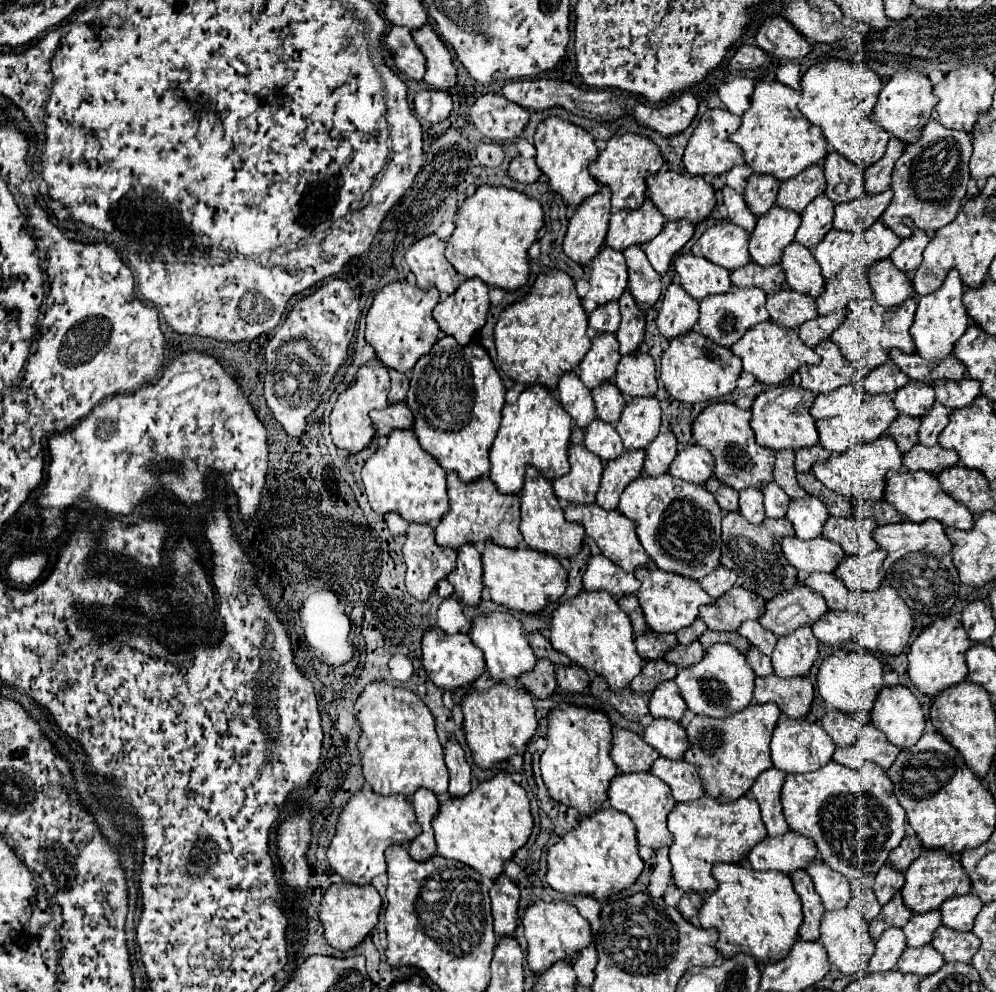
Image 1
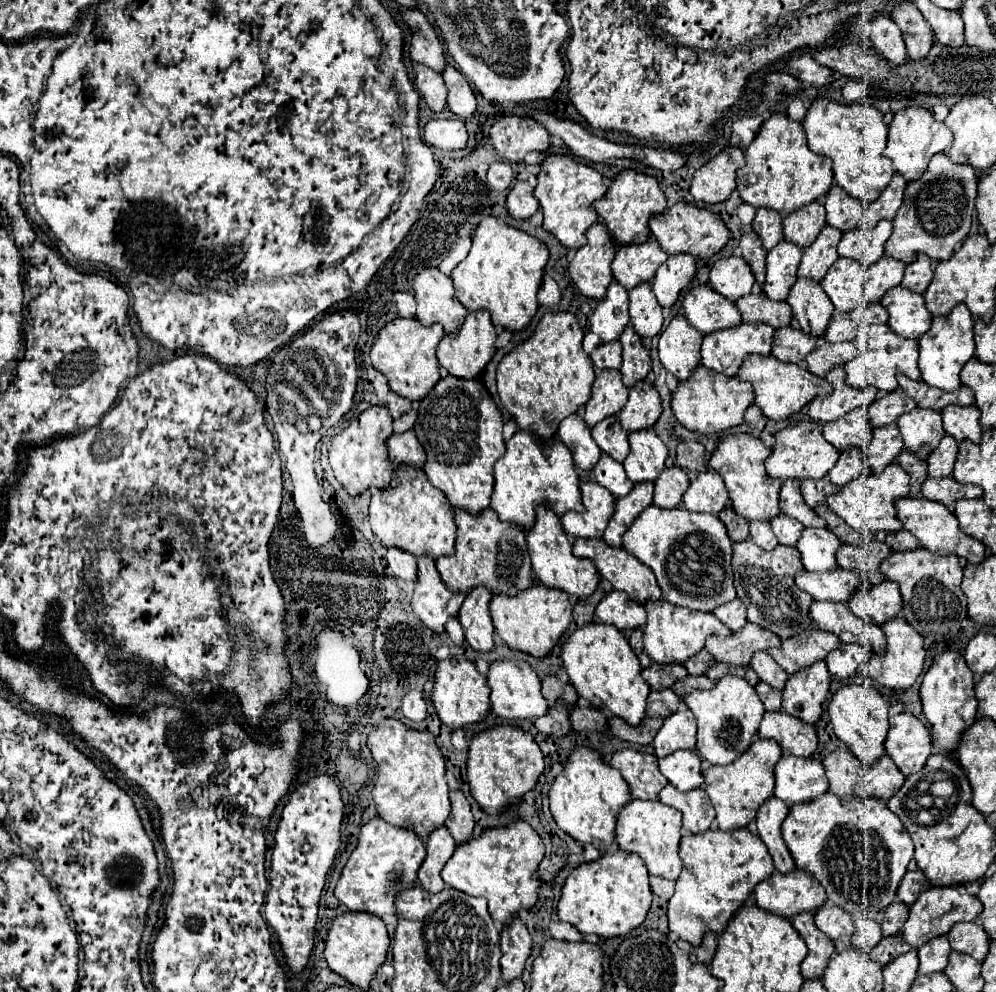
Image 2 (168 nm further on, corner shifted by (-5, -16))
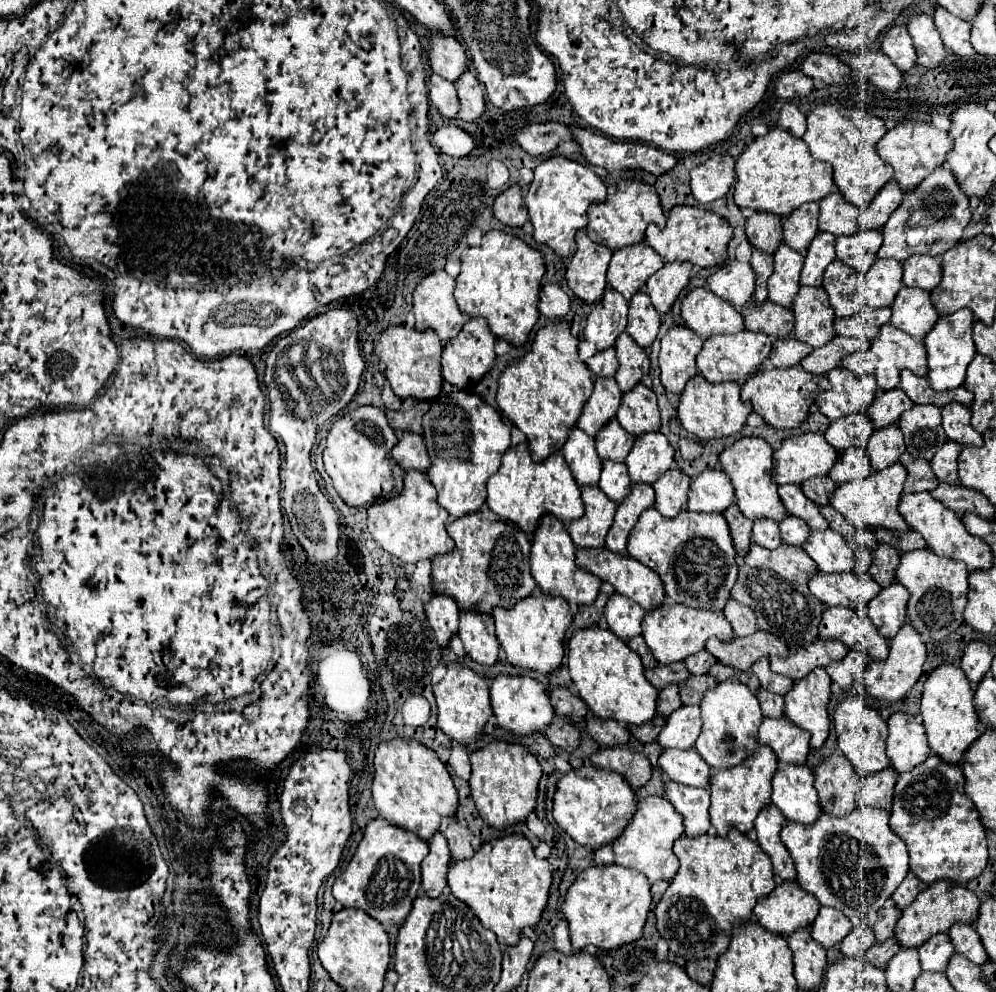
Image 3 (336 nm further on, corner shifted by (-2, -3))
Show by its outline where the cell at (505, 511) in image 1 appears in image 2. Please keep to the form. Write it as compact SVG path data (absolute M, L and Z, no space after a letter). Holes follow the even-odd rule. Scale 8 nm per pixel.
M463 508L455 510L457 524L457 542L453 556L441 556L435 560L443 582L453 592L471 592L475 586L485 586L493 594L517 594L533 584L531 576L531 560L525 546L525 528L501 522L493 508L485 508L479 516L471 516L471 512L463 512Z

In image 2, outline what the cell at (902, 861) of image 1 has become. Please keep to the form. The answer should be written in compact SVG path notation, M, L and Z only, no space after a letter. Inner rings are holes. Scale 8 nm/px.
M917 868L917 870L907 870L907 874L903 876L901 884L899 884L899 892L897 892L897 898L905 904L913 904L919 896L919 892L927 886L927 880L925 880L925 874Z

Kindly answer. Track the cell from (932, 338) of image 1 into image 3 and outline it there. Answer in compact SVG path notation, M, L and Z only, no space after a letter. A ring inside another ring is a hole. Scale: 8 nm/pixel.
M960 309L952 315L940 317L936 321L934 329L926 335L924 345L926 345L926 353L928 353L928 367L930 367L928 381L934 391L948 391L948 389L956 389L956 387L964 385L966 369L976 355L976 347L972 341L972 323L974 323L972 311Z

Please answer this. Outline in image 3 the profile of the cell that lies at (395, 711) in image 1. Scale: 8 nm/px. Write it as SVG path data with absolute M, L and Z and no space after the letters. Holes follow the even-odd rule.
M394 739L380 743L374 757L374 769L376 773L372 781L372 797L376 811L386 821L428 841L438 831L442 817L456 815L458 791L446 765L426 745L412 739Z

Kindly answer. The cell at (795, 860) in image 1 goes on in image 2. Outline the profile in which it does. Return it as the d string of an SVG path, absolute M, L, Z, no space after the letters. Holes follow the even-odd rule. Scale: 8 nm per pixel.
M801 868L787 874L773 872L755 886L753 894L761 908L787 918L799 912L817 912L827 900L823 886Z

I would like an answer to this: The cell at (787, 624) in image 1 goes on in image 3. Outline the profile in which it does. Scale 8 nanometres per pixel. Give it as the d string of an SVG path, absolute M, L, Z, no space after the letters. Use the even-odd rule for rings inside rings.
M816 639L816 643L812 643L808 647L798 647L794 653L790 653L784 659L770 657L770 665L772 665L774 673L790 677L792 681L800 681L816 667L826 667L832 661L844 659L846 653L848 653L848 649L842 647L842 643L838 643L838 641Z

